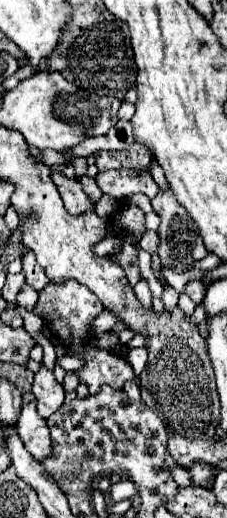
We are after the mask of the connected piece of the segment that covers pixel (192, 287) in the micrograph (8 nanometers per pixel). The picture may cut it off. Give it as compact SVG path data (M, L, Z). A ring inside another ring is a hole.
M188 282L188 286L186 286L186 294L188 294L196 304L200 304L200 302L204 300L206 288L204 288L202 282Z

